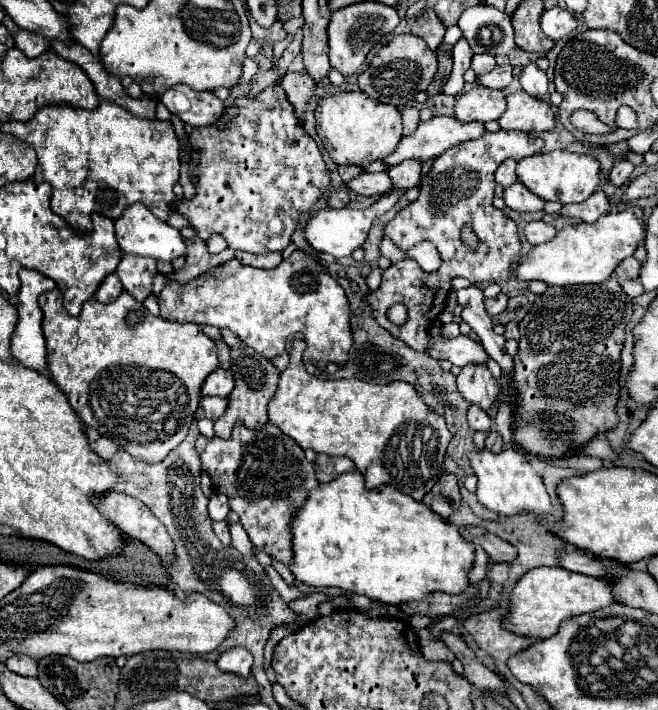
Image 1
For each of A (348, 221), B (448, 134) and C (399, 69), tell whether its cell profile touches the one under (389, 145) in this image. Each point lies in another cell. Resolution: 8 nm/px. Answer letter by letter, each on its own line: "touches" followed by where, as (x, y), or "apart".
A: apart
B: touches (394, 148)
C: touches (378, 100)

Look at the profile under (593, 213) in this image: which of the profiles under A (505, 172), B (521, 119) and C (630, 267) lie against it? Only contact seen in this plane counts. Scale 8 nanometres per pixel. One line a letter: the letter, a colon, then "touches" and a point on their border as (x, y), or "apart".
A: apart
B: apart
C: apart

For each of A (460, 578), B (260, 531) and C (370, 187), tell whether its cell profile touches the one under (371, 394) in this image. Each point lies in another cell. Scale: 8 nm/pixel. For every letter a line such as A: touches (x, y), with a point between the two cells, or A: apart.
A: touches (386, 483)
B: touches (286, 435)
C: apart

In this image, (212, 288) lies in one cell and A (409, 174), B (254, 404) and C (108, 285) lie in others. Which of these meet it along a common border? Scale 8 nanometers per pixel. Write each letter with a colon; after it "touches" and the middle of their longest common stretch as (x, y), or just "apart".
A: apart
B: touches (258, 352)
C: apart

